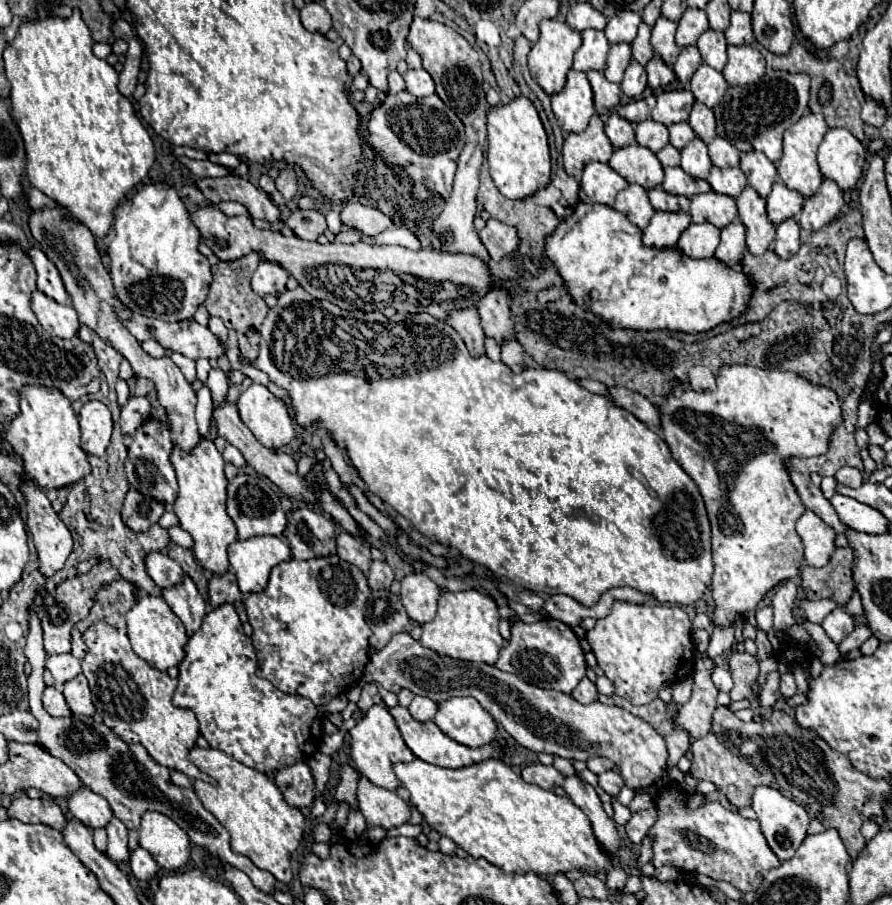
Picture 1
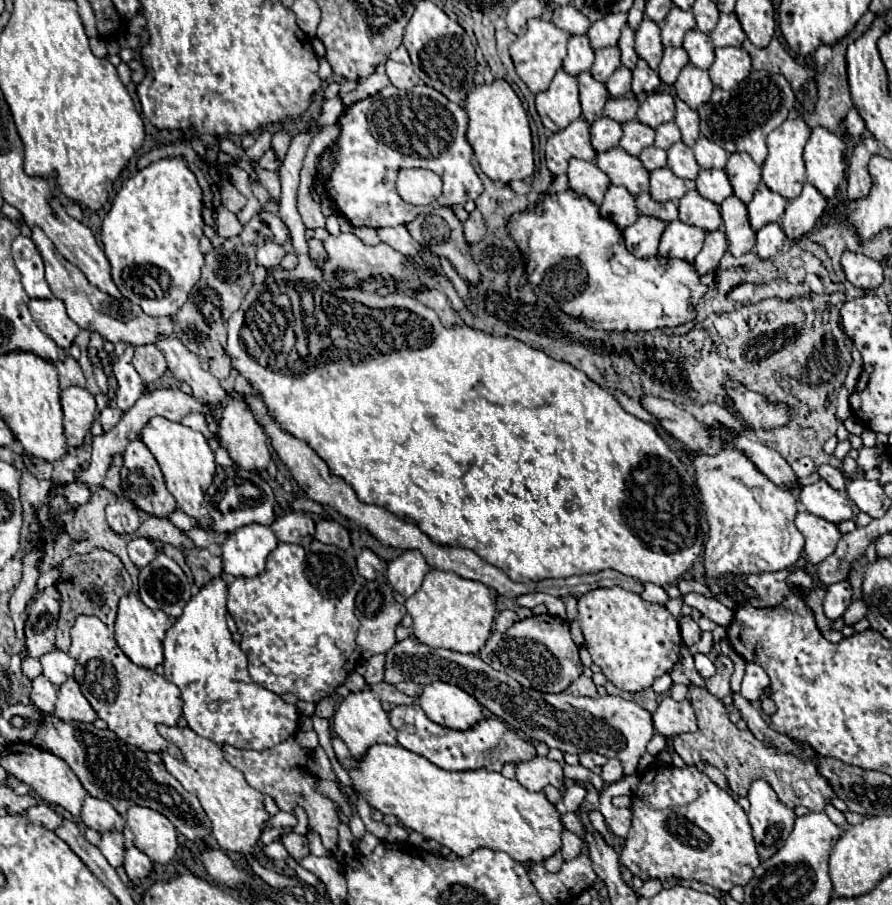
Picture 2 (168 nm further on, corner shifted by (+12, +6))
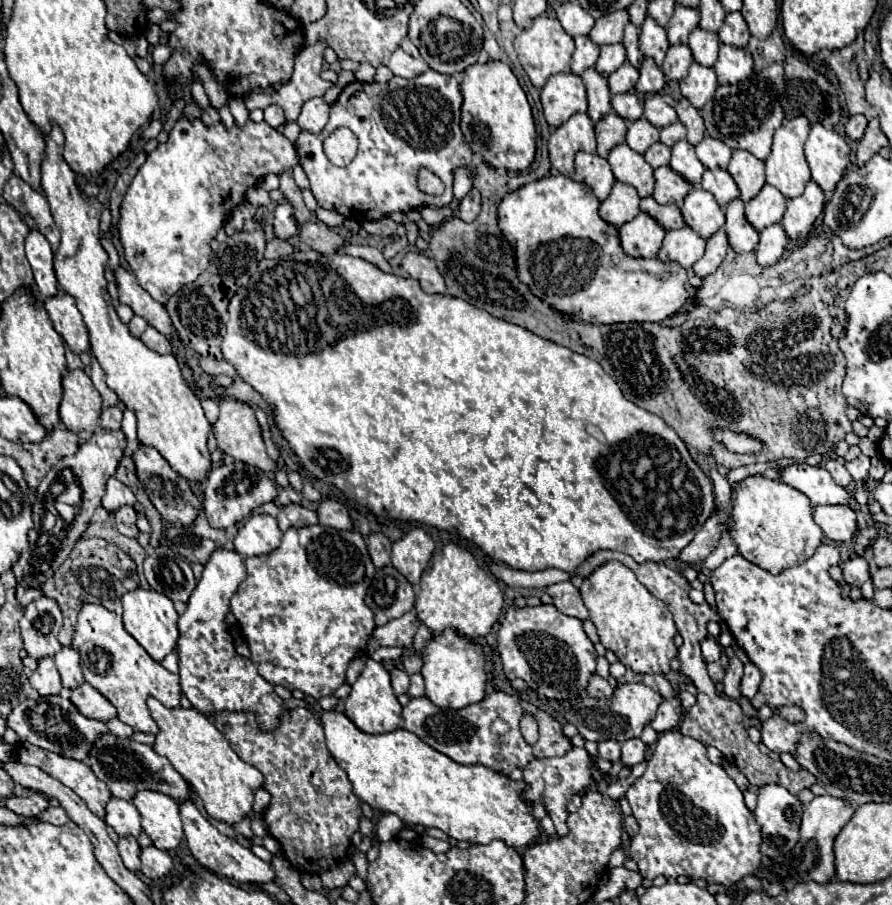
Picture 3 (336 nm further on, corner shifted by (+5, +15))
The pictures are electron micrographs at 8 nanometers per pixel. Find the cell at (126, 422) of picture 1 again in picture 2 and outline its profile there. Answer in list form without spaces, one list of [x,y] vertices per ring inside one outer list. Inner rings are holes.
[[[108,405],[106,409],[102,409],[98,421],[100,421],[100,425],[102,425],[104,431],[110,431],[110,429],[114,429],[116,423],[120,421],[120,411],[116,409],[116,405]]]

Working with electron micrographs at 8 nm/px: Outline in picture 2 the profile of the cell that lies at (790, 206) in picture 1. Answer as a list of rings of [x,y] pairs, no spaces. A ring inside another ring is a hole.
[[[764,183],[758,185],[754,199],[746,205],[748,209],[748,219],[754,231],[762,229],[768,223],[778,223],[784,209],[786,209],[786,199],[780,197],[778,193],[772,193]]]

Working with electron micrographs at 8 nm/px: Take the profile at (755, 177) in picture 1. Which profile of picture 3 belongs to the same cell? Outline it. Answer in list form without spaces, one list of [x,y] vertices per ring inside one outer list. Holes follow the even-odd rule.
[[[733,150],[733,158],[727,166],[727,172],[733,176],[741,190],[741,200],[749,202],[759,194],[765,184],[765,162],[755,158],[747,150]]]

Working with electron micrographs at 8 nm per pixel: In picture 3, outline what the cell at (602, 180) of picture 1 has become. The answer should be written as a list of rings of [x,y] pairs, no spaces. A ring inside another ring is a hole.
[[[577,152],[575,172],[571,174],[571,178],[575,182],[583,182],[589,188],[593,188],[599,200],[605,200],[609,196],[615,182],[609,162],[599,154],[587,154],[587,152]]]

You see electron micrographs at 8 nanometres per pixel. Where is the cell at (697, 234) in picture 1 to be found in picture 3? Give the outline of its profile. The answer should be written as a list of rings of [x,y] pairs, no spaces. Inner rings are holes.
[[[683,226],[679,230],[667,230],[663,246],[659,250],[659,260],[679,262],[683,268],[691,268],[705,250],[705,238],[701,238],[693,228]]]

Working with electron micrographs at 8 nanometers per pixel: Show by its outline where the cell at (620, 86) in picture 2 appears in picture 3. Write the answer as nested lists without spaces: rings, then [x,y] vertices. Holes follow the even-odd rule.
[[[623,64],[619,70],[615,70],[609,78],[609,88],[613,94],[621,94],[621,92],[629,92],[633,90],[633,86],[639,80],[639,70],[633,68],[631,64]]]

